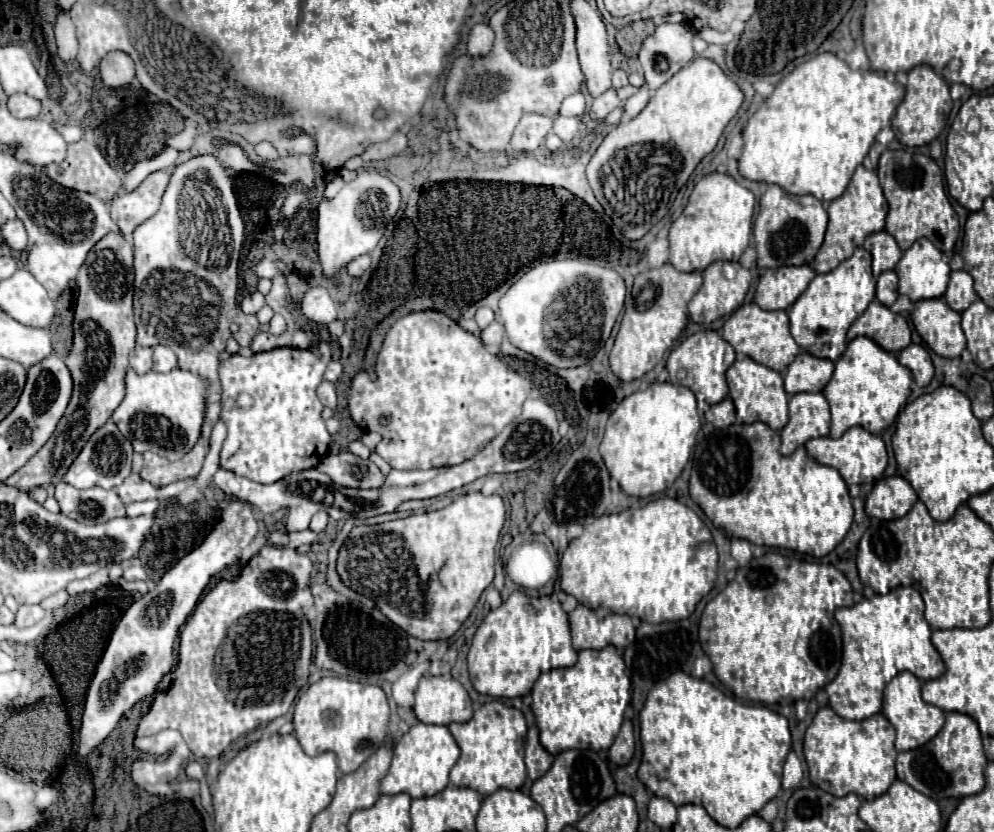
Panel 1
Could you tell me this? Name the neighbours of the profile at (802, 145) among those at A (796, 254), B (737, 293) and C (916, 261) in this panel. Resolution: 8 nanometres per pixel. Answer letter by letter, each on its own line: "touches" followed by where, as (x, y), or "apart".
A: touches (796, 194)
B: apart
C: apart

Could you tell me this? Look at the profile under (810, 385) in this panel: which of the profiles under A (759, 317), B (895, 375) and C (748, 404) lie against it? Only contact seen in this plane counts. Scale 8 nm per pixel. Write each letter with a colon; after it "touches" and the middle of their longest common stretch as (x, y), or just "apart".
A: touches (790, 363)
B: touches (830, 377)
C: touches (783, 386)

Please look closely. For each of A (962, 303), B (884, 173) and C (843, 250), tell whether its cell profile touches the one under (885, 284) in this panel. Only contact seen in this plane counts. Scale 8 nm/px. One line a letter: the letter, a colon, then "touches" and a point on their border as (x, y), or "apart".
A: apart
B: apart
C: apart

